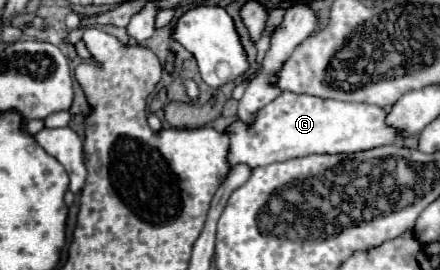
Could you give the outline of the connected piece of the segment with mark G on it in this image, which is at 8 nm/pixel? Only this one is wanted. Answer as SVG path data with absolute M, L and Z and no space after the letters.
M285 91L257 113L257 119L251 127L235 121L227 129L227 133L231 135L229 163L245 163L255 169L275 161L305 157L311 153L357 153L381 145L391 145L399 141L401 135L397 129L385 123L385 117L387 113L377 105L319 99Z

